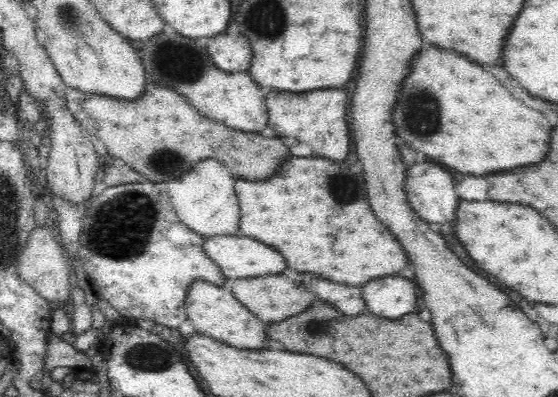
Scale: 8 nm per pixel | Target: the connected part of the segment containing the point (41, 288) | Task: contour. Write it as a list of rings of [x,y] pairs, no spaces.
[[[36,225],[32,230],[23,252],[18,256],[17,273],[36,290],[40,297],[48,301],[59,301],[60,306],[70,302],[72,287],[70,265],[54,226]]]

